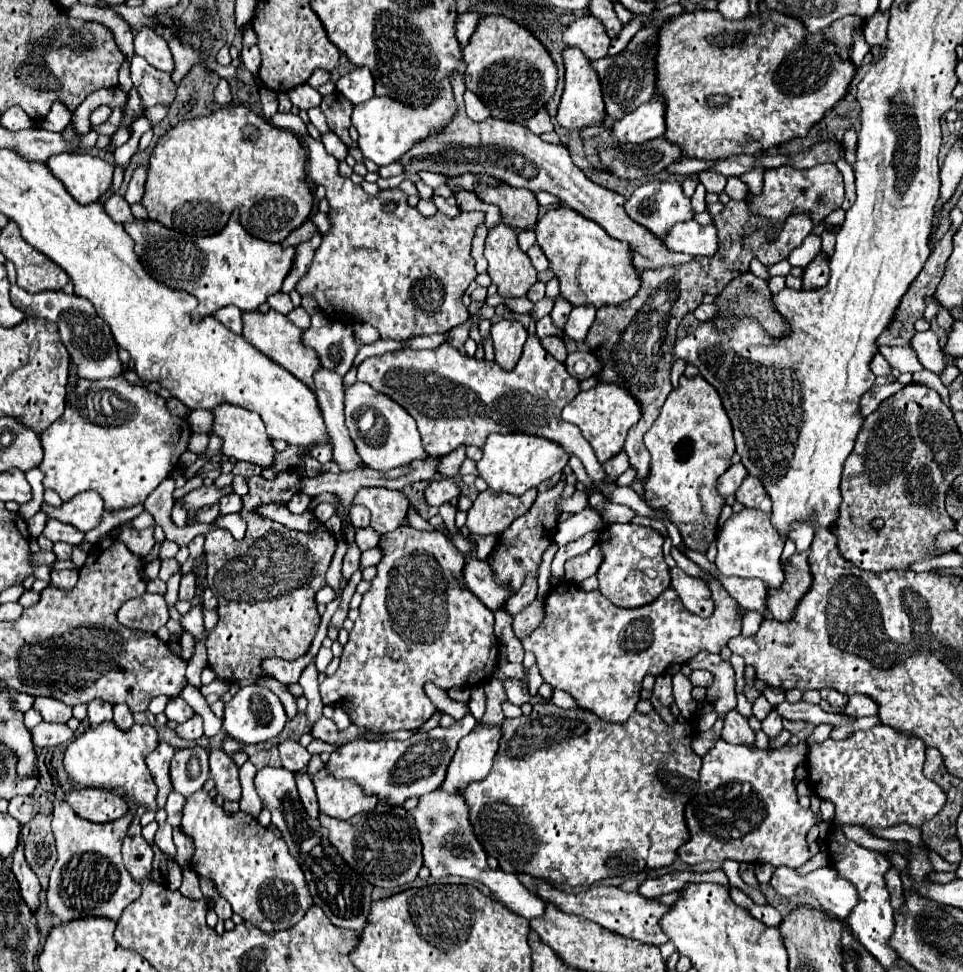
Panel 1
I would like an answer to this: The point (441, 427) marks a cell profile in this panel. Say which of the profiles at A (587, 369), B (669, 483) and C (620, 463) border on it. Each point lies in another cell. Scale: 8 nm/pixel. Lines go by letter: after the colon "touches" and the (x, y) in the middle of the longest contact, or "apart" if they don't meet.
A: touches (570, 373)
B: touches (655, 508)
C: touches (606, 473)

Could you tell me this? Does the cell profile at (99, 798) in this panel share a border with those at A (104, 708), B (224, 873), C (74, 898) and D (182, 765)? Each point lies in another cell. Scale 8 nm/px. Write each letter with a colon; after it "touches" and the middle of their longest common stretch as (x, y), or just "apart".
A: apart
B: apart
C: touches (88, 819)
D: apart

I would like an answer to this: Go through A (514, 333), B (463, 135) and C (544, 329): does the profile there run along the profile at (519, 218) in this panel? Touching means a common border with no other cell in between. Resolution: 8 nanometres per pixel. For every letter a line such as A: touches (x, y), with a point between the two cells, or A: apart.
A: apart
B: touches (517, 187)
C: apart

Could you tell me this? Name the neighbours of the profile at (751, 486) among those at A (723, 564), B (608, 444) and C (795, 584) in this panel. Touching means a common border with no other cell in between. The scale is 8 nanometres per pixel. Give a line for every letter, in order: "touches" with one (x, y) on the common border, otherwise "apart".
A: touches (758, 509)
B: apart
C: apart

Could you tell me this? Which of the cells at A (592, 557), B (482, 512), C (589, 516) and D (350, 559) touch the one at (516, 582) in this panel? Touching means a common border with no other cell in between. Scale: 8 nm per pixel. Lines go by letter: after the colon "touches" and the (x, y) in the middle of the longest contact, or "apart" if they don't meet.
A: apart
B: touches (519, 516)
C: touches (555, 533)
D: apart

